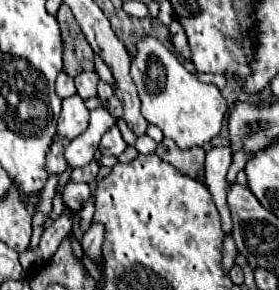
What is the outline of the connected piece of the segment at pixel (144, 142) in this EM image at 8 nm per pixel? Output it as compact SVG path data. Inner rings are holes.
M143 135L143 137L139 137L139 139L137 139L134 147L137 149L137 151L139 151L140 154L148 155L155 152L157 143L155 143L151 137Z

